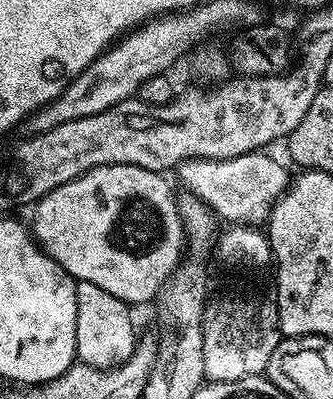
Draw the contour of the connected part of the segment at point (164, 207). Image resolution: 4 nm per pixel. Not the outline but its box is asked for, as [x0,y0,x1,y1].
[33,165,185,305]

